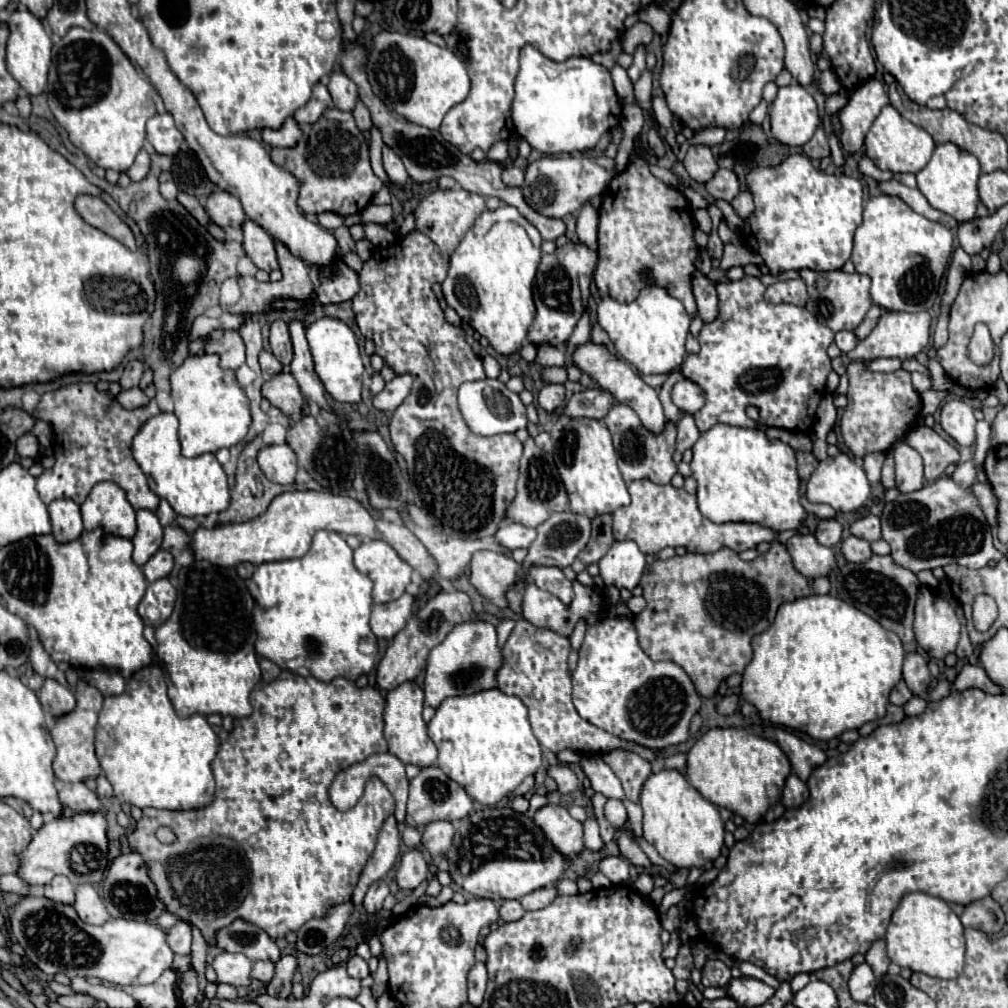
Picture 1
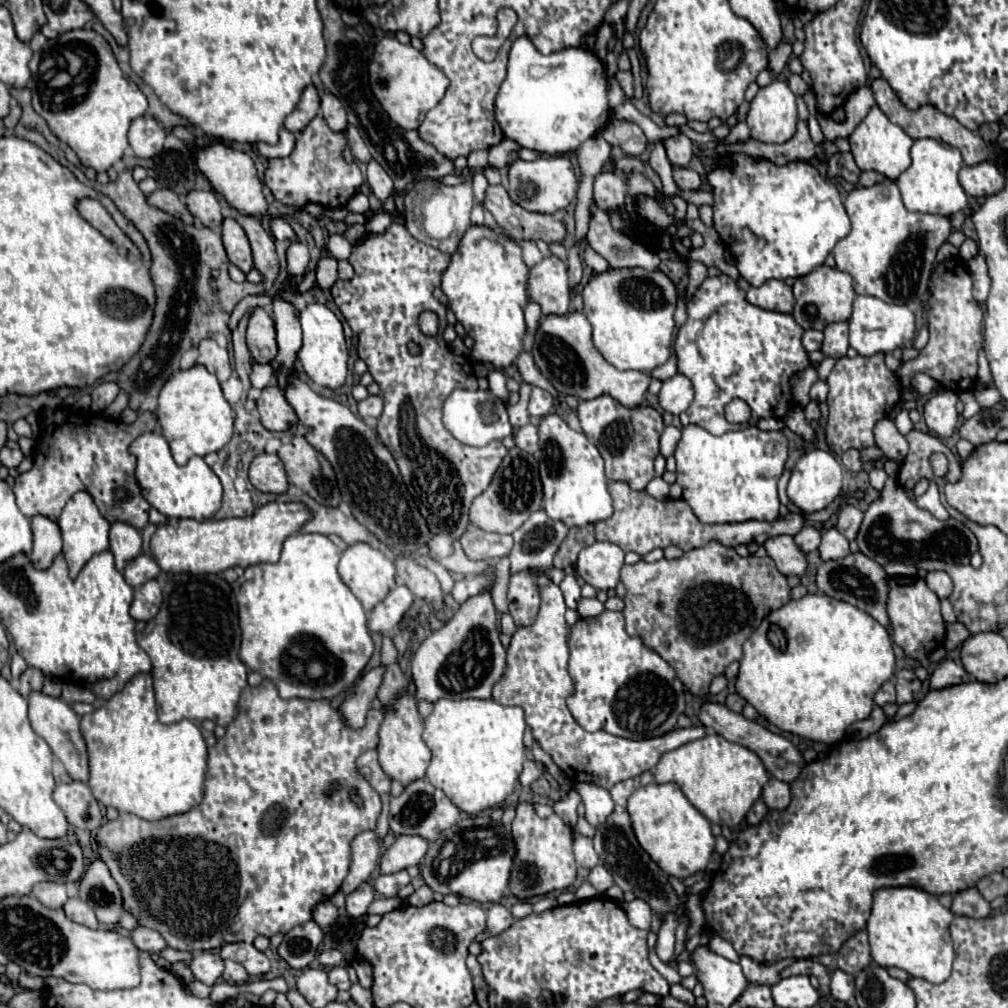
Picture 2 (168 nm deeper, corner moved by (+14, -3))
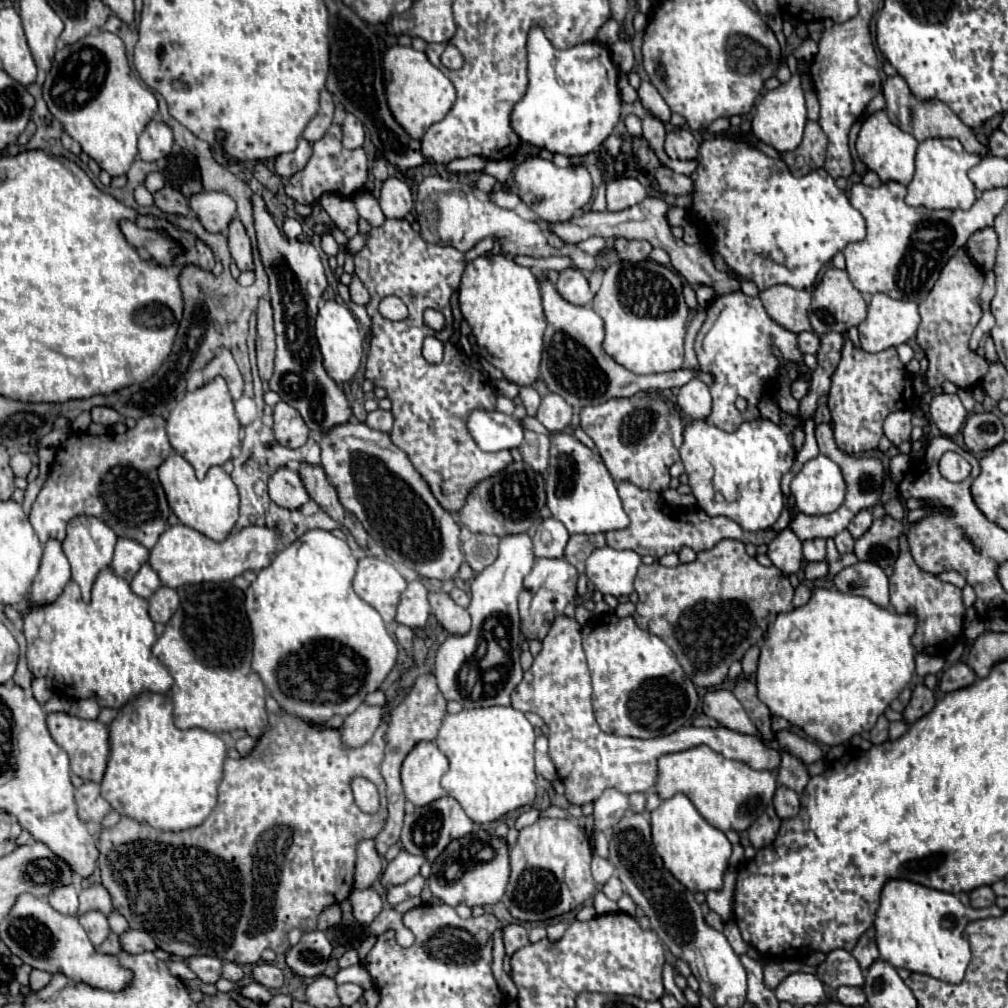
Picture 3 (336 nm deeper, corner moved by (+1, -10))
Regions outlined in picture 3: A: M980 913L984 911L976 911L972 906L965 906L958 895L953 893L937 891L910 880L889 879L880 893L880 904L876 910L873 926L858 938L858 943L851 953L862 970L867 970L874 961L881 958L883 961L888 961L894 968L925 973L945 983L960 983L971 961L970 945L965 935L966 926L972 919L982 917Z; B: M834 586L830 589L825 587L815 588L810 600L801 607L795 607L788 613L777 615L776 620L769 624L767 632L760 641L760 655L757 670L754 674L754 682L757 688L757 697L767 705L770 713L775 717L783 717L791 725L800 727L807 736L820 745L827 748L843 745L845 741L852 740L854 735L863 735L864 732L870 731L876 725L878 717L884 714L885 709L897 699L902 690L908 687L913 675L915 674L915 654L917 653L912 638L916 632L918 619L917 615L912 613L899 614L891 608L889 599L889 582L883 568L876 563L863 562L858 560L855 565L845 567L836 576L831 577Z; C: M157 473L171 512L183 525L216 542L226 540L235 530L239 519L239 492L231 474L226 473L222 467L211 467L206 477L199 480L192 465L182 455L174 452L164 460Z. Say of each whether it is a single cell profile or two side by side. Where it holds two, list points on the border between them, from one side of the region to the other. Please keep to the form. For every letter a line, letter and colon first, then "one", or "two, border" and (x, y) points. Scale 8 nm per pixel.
A: two, border (874, 926), (874, 938), (880, 957)
B: two, border (833, 587), (850, 594), (860, 594), (882, 607), (889, 607)
C: one

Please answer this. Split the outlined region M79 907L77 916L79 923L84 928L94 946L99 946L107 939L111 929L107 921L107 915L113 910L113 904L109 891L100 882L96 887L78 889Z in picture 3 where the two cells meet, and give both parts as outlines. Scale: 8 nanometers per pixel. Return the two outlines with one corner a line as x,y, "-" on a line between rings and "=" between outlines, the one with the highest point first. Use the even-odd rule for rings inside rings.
96,882
96,887
88,889
78,889
79,907
77,916
82,916
87,911
100,911
103,915
108,915
113,910
113,904
109,891
100,882
=
87,911
84,915
79,916
79,923
94,946
103,943
111,932
107,916
100,911

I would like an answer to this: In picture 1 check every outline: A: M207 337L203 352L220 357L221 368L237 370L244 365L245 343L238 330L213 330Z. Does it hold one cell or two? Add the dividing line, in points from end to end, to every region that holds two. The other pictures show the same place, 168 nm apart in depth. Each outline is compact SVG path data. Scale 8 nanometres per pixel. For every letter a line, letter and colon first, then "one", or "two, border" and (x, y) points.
A: one

